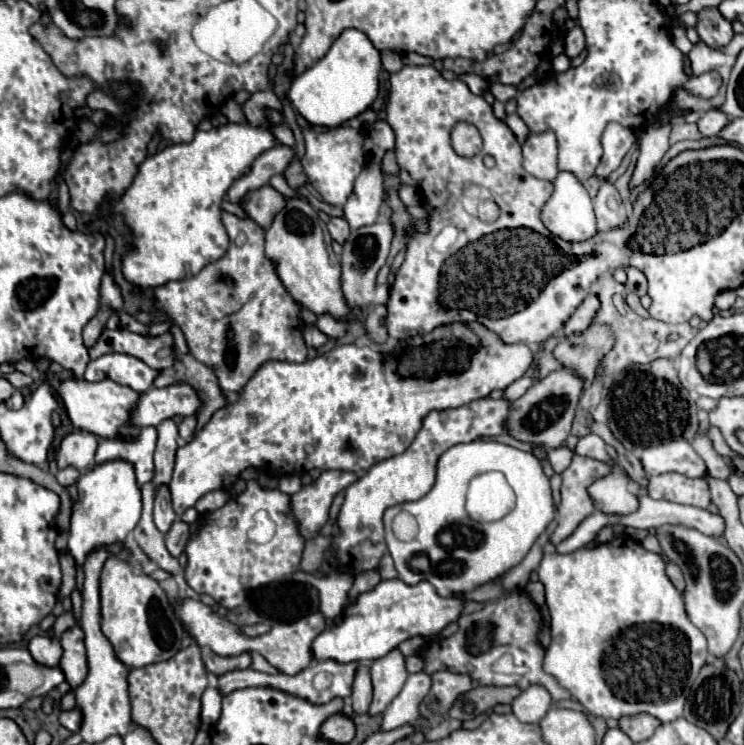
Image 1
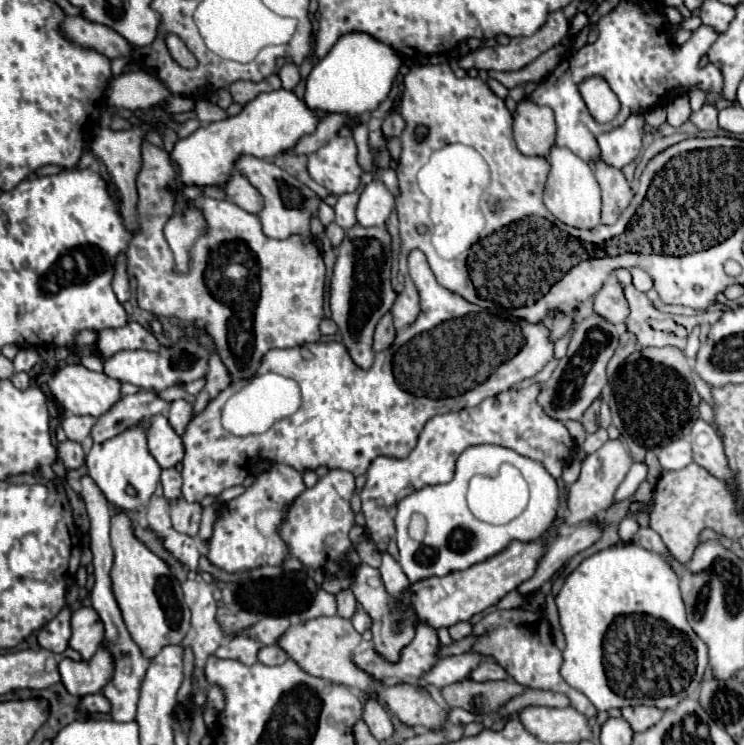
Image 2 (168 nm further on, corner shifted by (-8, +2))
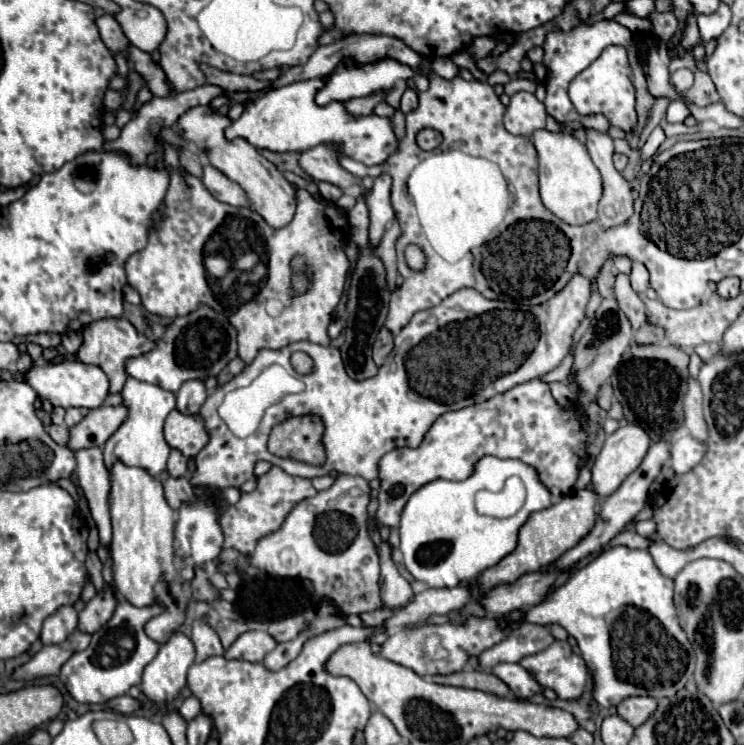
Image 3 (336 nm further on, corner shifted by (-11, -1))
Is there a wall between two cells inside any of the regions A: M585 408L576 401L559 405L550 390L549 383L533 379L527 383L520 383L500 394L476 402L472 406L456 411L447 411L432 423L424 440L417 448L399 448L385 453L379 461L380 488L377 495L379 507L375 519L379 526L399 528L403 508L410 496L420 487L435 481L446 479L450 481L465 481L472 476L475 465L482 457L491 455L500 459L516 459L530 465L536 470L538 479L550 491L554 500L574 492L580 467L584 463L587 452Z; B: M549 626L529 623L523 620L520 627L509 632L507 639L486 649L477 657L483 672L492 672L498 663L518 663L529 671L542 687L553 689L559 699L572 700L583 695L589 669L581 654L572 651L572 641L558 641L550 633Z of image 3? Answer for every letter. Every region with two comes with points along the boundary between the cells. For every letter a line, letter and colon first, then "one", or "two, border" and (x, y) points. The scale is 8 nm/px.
A: one
B: two, border (556, 640), (546, 648), (524, 656), (519, 661)

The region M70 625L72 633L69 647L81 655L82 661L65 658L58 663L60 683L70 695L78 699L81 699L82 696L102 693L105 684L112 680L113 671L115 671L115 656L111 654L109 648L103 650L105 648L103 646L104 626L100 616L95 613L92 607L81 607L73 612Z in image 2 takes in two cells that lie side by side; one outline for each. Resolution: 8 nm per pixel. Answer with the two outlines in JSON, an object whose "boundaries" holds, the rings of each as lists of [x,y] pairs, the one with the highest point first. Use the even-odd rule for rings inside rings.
{"boundaries":[[[[81,607],[73,612],[70,625],[69,647],[81,655],[82,661],[89,661],[97,652],[98,645],[104,644],[104,626],[100,616],[92,607]]],[[[98,645],[97,652],[89,661],[73,661],[65,658],[58,663],[58,672],[62,685],[73,697],[102,693],[105,684],[112,680],[115,671],[115,656],[111,650],[103,650],[105,646]]]]}

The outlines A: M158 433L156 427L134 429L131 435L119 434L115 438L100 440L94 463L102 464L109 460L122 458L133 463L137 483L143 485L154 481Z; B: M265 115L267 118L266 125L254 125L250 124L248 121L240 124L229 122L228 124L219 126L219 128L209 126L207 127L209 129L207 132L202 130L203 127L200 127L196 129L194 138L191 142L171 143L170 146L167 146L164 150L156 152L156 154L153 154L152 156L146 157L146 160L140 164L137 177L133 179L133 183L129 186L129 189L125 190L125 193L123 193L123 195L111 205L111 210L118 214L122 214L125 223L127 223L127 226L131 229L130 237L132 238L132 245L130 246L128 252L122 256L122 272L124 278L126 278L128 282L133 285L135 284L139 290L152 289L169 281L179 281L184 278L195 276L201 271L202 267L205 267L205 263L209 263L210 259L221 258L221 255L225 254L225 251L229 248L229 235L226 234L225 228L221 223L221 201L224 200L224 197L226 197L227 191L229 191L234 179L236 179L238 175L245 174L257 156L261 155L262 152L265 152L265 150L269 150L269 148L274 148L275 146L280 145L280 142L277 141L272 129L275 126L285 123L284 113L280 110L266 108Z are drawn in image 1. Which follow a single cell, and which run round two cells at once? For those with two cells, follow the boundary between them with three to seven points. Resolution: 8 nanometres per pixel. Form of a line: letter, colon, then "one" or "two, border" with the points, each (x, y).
A: one
B: one

